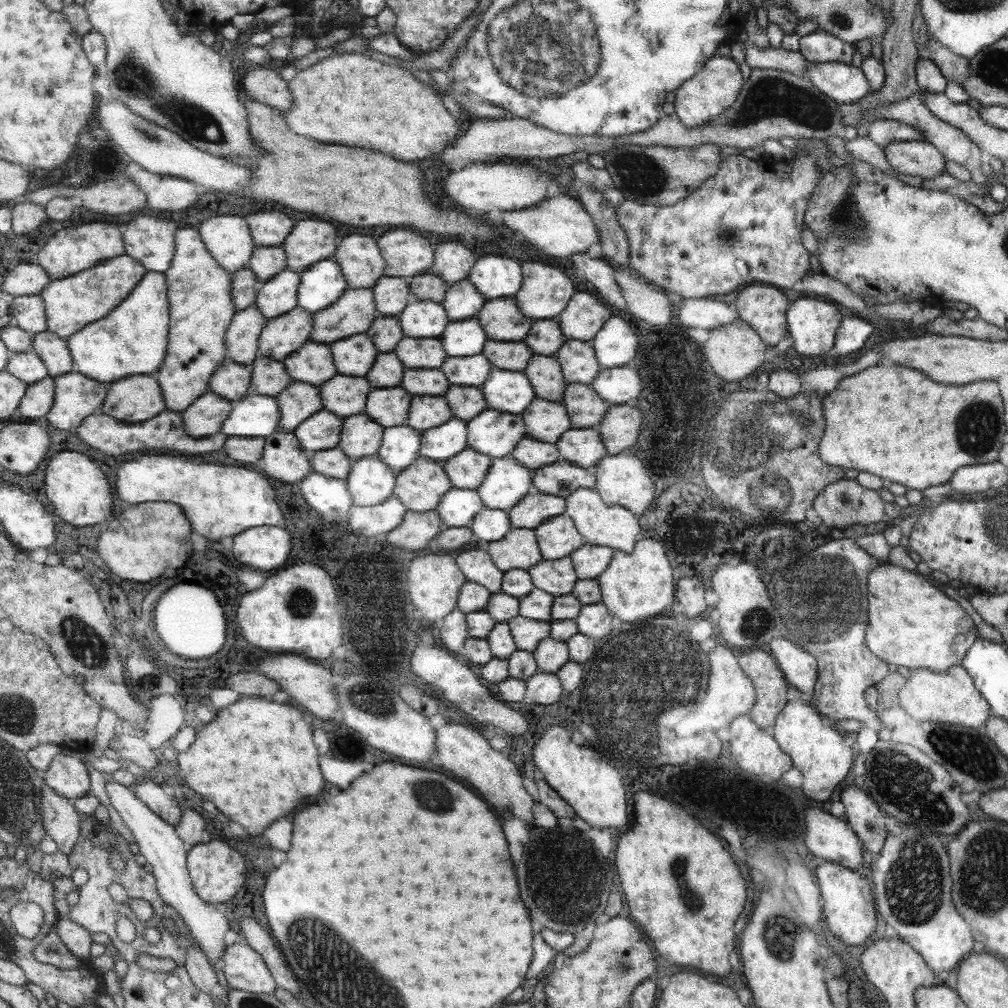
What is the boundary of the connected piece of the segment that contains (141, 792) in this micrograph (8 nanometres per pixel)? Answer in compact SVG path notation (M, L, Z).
M154 777L147 780L140 779L134 788L136 795L165 822L175 827L179 826L185 812L183 806L165 794L163 788L159 784L155 784L151 778Z

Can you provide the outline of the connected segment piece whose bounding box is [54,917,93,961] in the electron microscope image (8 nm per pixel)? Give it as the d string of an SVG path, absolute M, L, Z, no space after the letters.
M66 917L59 918L54 930L77 958L83 961L91 959L92 932Z

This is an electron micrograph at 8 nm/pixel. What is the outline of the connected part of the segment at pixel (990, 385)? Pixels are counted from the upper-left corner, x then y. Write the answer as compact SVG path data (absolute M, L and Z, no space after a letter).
M871 366L867 370L861 370L853 378L851 376L842 377L838 385L829 394L821 396L821 402L824 407L825 430L824 436L820 438L820 458L828 463L828 466L869 473L886 483L897 483L908 490L923 491L931 486L945 485L950 481L949 478L952 479L953 472L959 466L983 465L997 461L999 448L1003 444L1003 434L1005 434L1003 406L1001 406L1001 396L999 396L995 381L977 381L966 385L937 384L937 382L931 382L927 376L923 376L917 370L909 370L909 368L901 368L901 366Z

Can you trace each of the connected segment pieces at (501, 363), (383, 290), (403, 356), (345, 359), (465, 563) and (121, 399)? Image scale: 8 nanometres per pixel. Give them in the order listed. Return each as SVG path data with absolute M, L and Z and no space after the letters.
M485 341L480 352L493 367L501 370L523 371L532 355L531 349L523 341Z
M384 276L372 288L376 309L383 317L397 316L404 312L405 305L412 299L407 279Z
M403 337L393 352L409 369L439 369L447 356L439 338Z
M369 333L341 339L331 346L339 374L354 377L366 377L379 353Z
M470 549L457 555L455 561L469 582L486 588L491 594L502 592L504 571L495 565L487 552Z
M133 376L115 382L104 404L105 414L125 422L145 422L167 408L163 390L151 376Z

